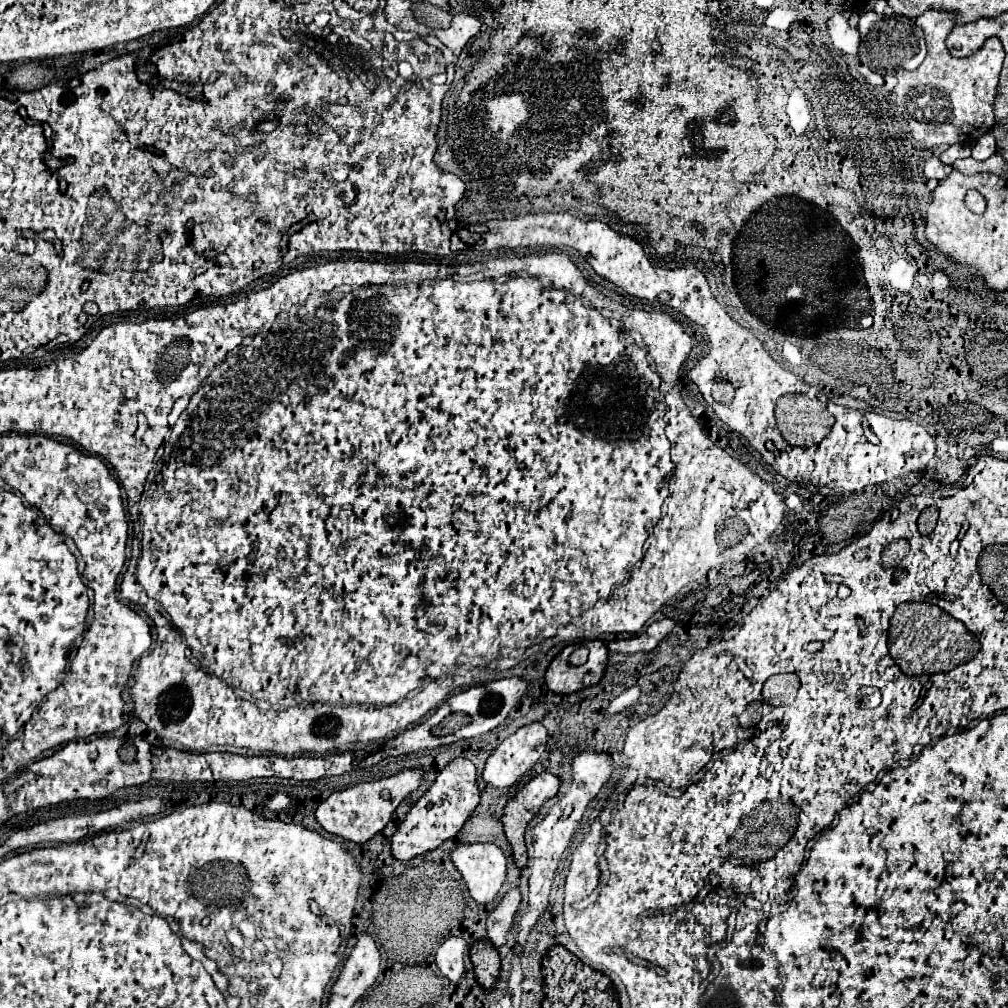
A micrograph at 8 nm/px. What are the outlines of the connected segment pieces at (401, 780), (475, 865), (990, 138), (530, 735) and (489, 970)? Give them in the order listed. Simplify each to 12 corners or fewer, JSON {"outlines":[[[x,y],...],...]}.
{"outlines":[[[407,768],[333,792],[315,810],[323,830],[373,838],[423,784]],[[495,844],[451,854],[471,898],[491,908],[507,878]],[[985,132],[973,144],[973,158],[987,160],[995,154],[995,134]],[[533,722],[489,756],[483,780],[513,786],[545,752],[547,730]],[[489,940],[471,946],[479,986],[499,982],[501,958]]]}

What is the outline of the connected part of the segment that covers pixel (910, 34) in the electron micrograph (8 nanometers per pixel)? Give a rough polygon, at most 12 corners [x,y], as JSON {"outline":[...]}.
{"outline":[[865,12],[861,64],[875,72],[915,70],[923,30],[907,16]]}

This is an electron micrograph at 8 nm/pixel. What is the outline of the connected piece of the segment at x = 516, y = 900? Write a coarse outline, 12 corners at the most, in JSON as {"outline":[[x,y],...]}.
{"outline":[[511,890],[489,912],[487,932],[495,946],[507,942],[521,908]]}

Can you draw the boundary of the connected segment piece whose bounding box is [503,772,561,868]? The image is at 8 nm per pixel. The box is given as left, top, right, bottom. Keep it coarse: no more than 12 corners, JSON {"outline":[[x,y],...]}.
{"outline":[[543,772],[505,806],[503,828],[515,864],[525,868],[525,828],[561,788]]}

